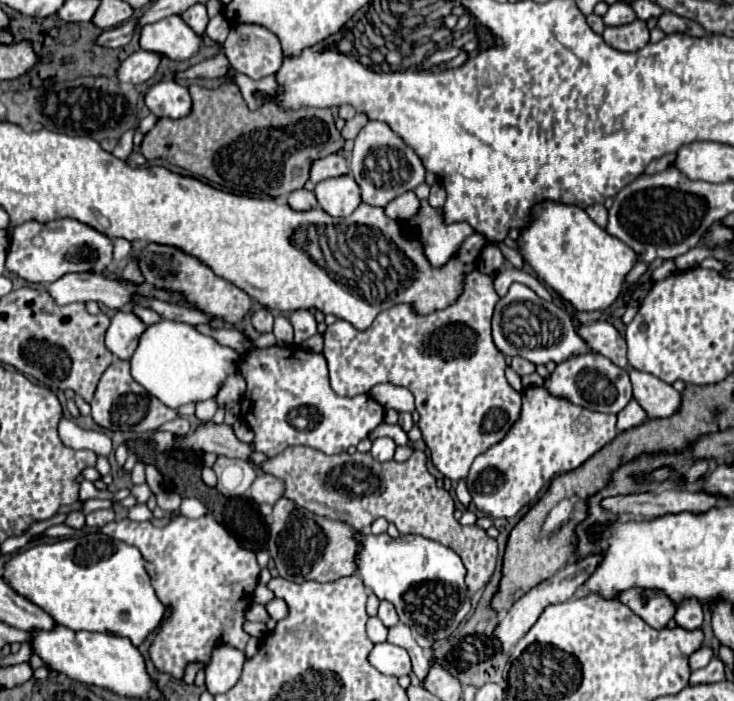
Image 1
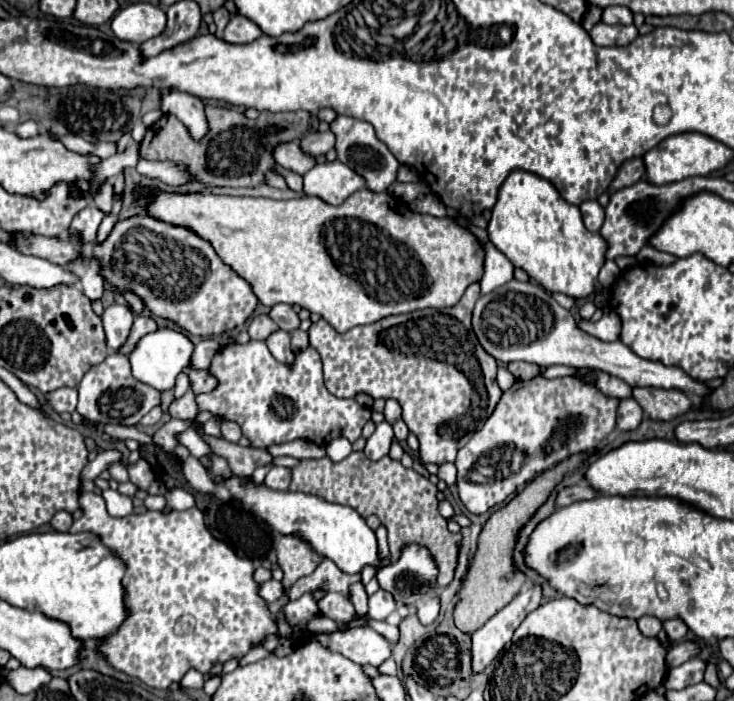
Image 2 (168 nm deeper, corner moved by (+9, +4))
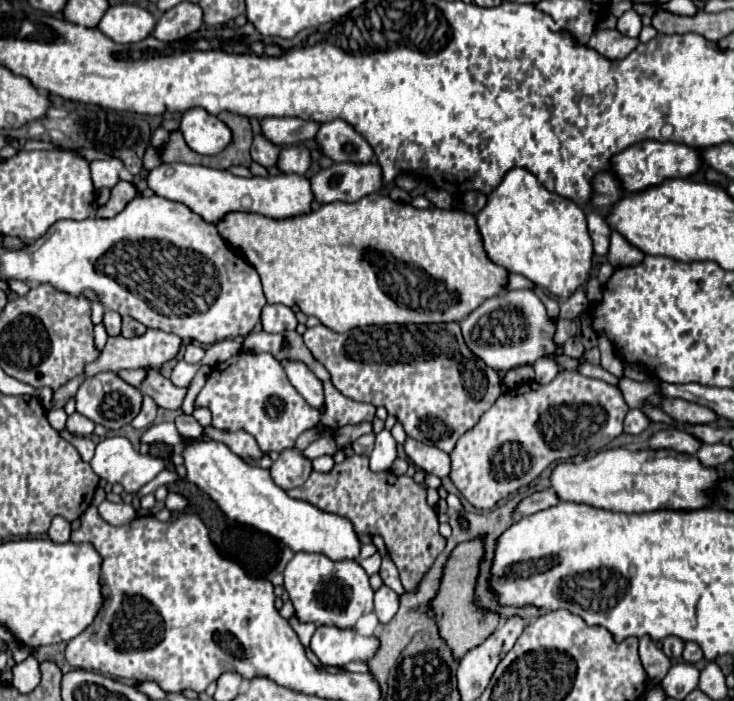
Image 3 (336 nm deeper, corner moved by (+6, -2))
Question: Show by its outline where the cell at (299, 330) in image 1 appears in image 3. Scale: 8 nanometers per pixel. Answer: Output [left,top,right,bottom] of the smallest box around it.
[262,305,298,333]

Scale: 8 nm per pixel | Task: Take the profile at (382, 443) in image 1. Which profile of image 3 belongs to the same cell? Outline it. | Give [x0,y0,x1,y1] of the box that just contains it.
[370,429,396,471]

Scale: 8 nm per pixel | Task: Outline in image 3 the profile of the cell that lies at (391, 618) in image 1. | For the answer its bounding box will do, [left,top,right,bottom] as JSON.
[374,585,398,623]

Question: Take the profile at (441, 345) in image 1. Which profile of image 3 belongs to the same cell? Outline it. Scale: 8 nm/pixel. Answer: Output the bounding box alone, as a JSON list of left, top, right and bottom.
[304,321,500,453]

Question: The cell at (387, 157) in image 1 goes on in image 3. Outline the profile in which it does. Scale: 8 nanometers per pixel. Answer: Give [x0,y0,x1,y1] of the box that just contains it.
[316,119,374,163]

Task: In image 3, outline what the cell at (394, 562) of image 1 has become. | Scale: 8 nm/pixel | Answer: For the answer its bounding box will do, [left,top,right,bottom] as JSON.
[182,439,362,561]

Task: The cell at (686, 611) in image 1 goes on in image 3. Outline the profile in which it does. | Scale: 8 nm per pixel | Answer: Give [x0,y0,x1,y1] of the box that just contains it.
[662,637,684,659]

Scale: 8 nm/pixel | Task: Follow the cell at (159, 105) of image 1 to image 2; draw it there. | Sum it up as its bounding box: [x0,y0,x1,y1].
[161,91,209,141]

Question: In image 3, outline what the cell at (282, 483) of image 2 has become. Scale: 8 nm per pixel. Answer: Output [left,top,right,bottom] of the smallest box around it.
[270,449,312,491]

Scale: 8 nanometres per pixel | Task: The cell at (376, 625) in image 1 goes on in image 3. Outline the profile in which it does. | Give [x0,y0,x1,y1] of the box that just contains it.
[284,553,374,629]

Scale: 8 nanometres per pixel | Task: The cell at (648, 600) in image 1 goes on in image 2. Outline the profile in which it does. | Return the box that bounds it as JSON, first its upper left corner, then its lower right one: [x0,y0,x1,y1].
[637,615,663,637]

